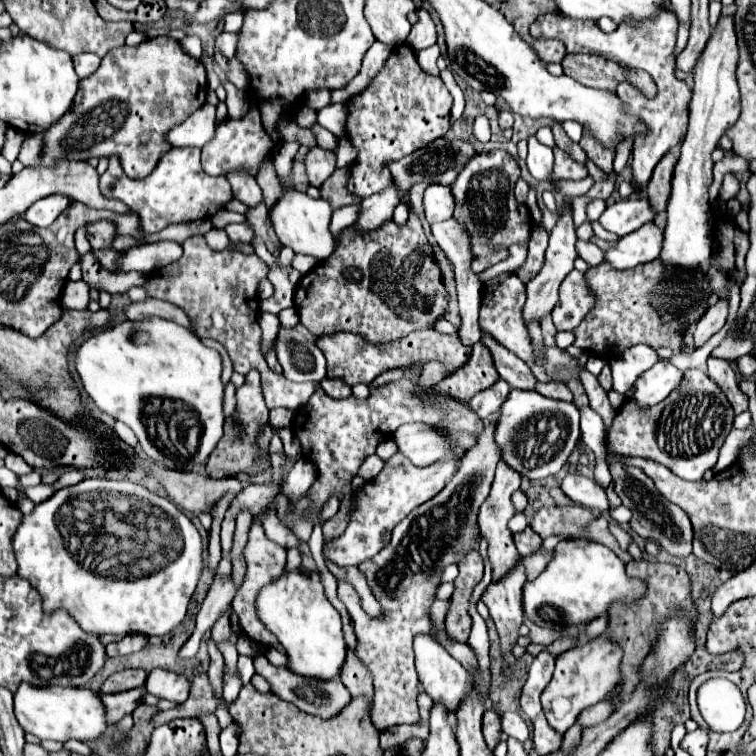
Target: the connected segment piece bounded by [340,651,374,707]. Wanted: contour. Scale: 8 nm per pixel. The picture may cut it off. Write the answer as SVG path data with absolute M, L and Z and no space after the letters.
M348 651L344 669L340 671L340 679L342 679L342 683L348 687L348 691L350 691L354 697L364 695L364 697L368 699L368 705L372 707L372 699L374 699L372 677L364 671L364 665L356 659L356 653L354 653L354 651Z

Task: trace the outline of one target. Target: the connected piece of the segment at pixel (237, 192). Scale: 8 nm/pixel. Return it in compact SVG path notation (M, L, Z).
M230 171L228 183L232 185L234 197L240 199L248 207L256 207L262 201L262 189L256 183L256 177L250 175L248 171Z

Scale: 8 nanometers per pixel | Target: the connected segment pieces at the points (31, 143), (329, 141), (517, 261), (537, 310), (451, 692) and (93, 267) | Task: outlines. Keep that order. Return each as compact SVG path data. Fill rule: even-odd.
M26 135L22 147L20 147L20 161L24 167L32 167L40 161L42 151L42 135Z
M314 123L310 129L312 129L314 137L316 137L316 145L318 145L318 147L322 147L322 149L330 149L330 151L336 147L336 141L338 141L338 139L336 139L328 129L320 127L318 123Z
M528 243L510 245L510 255L508 255L508 259L502 261L500 265L496 263L494 267L482 271L482 273L478 275L478 279L484 283L484 281L488 281L488 279L492 279L492 277L496 277L496 275L502 275L502 273L516 273L516 271L524 265L526 253L528 253Z
M570 203L566 204L564 209L561 210L558 223L556 227L552 229L550 233L550 245L546 249L546 261L542 265L542 269L536 273L536 277L532 277L528 283L526 283L526 289L528 289L528 299L526 299L526 305L524 305L524 321L530 321L530 319L542 319L546 313L552 311L552 307L556 305L558 301L558 287L562 283L562 279L574 269L574 259L578 257L576 249L576 231L574 231L574 222L572 215L572 207Z
M430 635L414 637L416 669L420 683L434 701L442 701L450 711L468 691L468 671Z
M88 251L82 261L80 261L80 267L82 267L82 281L86 281L90 287L100 287L100 289L106 289L108 293L126 293L130 287L138 285L142 287L146 275L140 275L136 271L130 271L128 275L116 275L108 269L104 269L96 255L92 251Z

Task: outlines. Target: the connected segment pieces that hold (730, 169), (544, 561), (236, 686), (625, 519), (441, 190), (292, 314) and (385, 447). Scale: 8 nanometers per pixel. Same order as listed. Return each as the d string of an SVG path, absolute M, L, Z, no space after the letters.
M724 155L724 159L714 165L714 183L710 187L710 203L716 203L716 199L718 199L718 189L722 185L722 177L726 173L736 173L739 171L749 171L749 162L742 159L740 155Z
M536 551L534 555L528 557L528 579L534 579L550 561L552 553L542 553L542 551Z
M224 671L224 699L226 699L226 703L232 703L238 697L240 687L242 687L242 681L240 681L238 673L228 677L226 671Z
M620 505L618 509L610 509L610 517L612 517L616 523L620 523L620 525L628 525L630 519L632 519L632 511L630 511L628 507Z
M430 185L424 193L424 213L426 213L426 221L438 223L438 221L446 221L452 217L454 211L454 199L450 193L450 187L444 185Z
M294 307L283 309L279 313L279 321L283 327L295 327L299 323L299 316Z
M392 439L386 440L387 441L382 441L382 443L378 445L375 452L384 461L387 461L390 457L392 457L392 455L394 455L398 451Z

